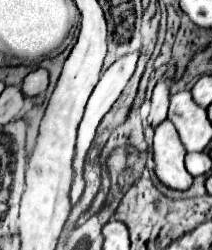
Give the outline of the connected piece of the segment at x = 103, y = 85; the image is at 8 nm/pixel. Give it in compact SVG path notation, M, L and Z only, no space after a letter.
M136 49L134 53L130 53L130 55L120 57L118 61L114 61L114 63L104 71L104 75L100 77L98 85L94 87L94 91L92 91L92 95L90 95L90 99L88 99L88 105L86 105L86 111L84 111L84 119L82 119L82 123L80 123L80 129L78 129L78 145L76 145L76 157L74 157L74 173L76 173L76 177L74 177L74 185L72 185L72 191L70 191L70 201L72 201L72 203L76 203L76 201L80 199L80 195L82 195L82 191L84 191L82 167L84 167L84 157L86 157L86 153L88 153L92 141L94 141L96 127L100 125L102 117L108 113L108 109L114 105L114 101L120 97L122 89L124 89L126 83L130 81L132 73L134 73L134 69L136 69L138 57L140 57L140 49Z

